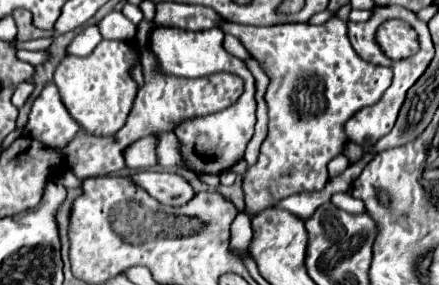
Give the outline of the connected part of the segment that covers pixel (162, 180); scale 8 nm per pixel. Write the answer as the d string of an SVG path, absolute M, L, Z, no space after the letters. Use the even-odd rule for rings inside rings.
M142 170L132 174L132 180L166 206L184 206L194 196L190 182L180 174Z

